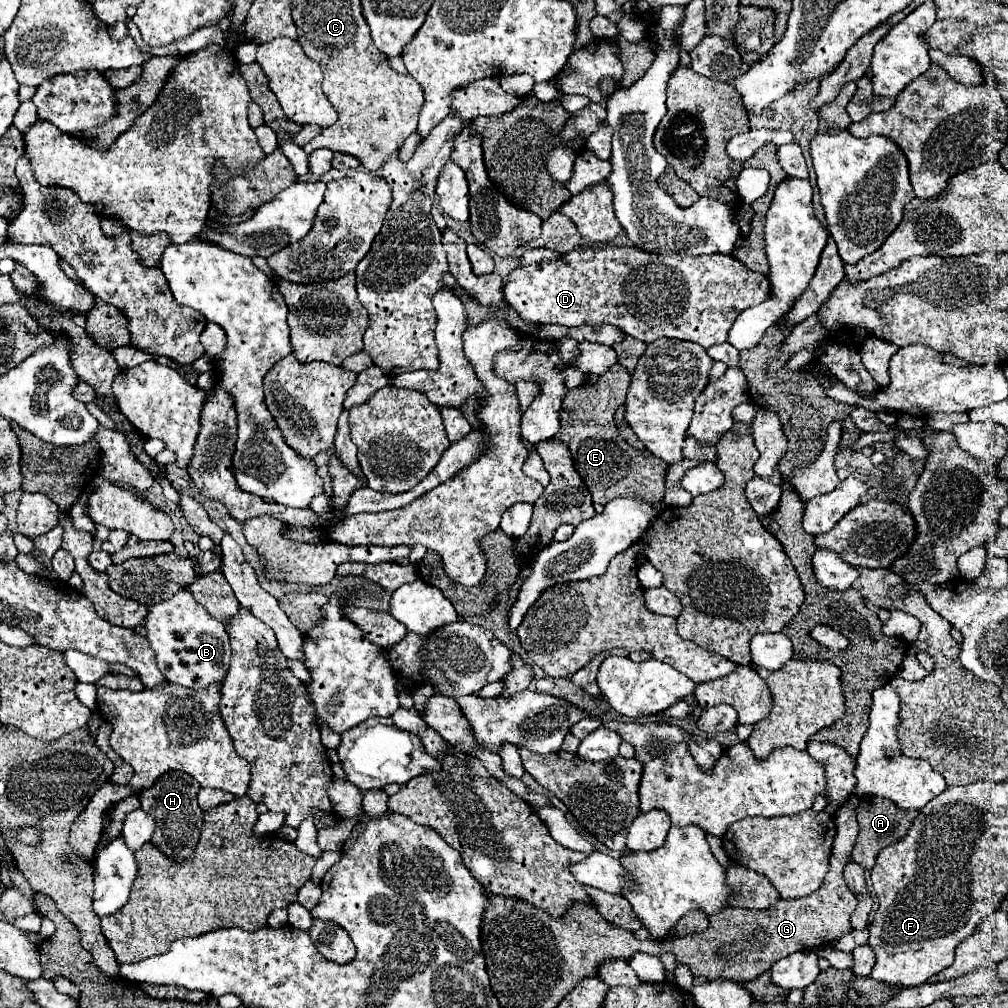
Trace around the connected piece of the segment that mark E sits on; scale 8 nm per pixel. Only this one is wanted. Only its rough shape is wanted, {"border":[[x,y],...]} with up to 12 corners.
{"border":[[630,372],[572,388],[554,436],[596,512],[656,502],[668,468],[618,436]]}

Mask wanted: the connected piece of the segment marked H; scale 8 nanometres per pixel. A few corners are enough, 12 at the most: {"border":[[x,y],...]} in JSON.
{"border":[[166,772],[138,794],[156,818],[152,844],[176,862],[194,856],[204,824],[200,786]]}

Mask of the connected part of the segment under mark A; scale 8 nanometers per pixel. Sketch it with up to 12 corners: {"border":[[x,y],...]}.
{"border":[[880,796],[858,804],[852,860],[872,870],[882,848],[902,840],[918,810]]}

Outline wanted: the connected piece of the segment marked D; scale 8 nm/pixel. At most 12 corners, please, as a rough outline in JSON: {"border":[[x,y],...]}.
{"border":[[584,244],[512,270],[536,324],[708,350],[770,282],[730,254]]}

